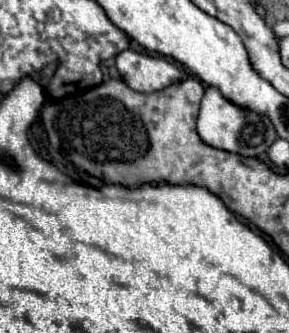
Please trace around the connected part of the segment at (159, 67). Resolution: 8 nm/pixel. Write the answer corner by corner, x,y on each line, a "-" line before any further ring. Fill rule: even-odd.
126,49
116,57
116,69
122,75
122,81
140,93
160,91
182,79
182,71
174,63
132,49

